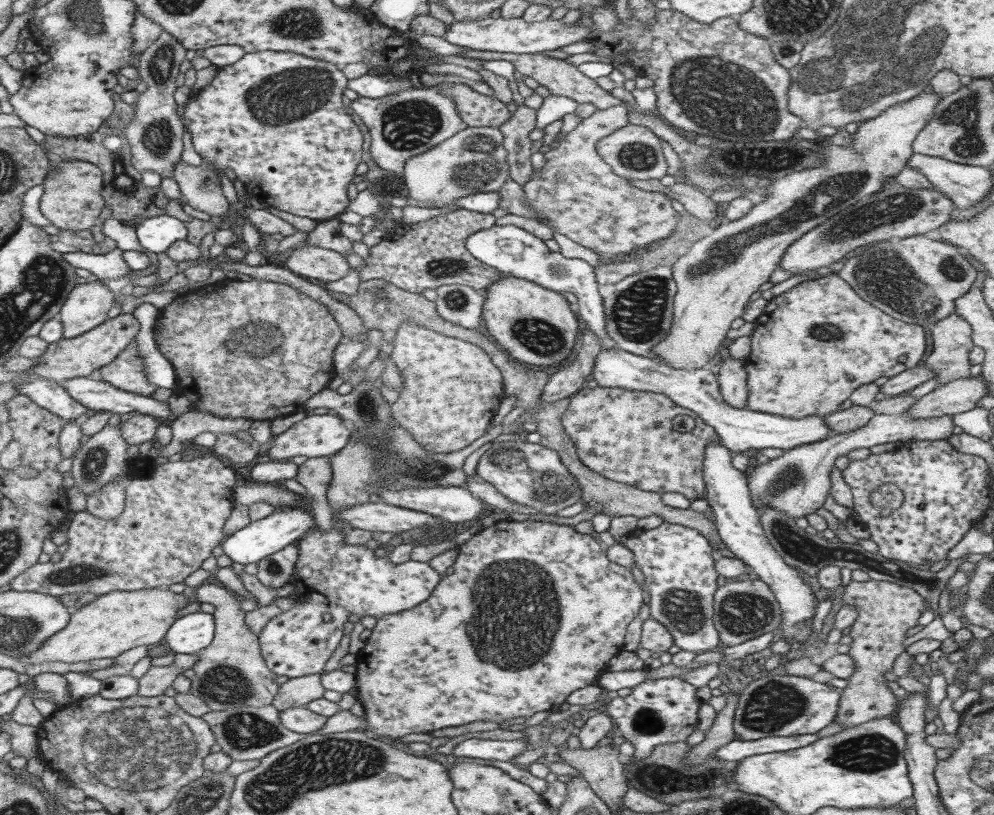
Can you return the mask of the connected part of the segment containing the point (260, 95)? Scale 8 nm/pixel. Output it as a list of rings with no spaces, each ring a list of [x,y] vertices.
[[[261,51],[245,53],[244,56],[234,64],[219,67],[213,80],[203,87],[202,90],[191,94],[190,101],[187,100],[183,108],[182,125],[184,131],[189,134],[193,150],[202,158],[203,166],[211,171],[224,173],[225,169],[231,170],[237,181],[243,183],[244,188],[253,192],[258,200],[267,206],[273,206],[277,210],[295,214],[295,216],[305,216],[315,222],[321,222],[331,217],[336,218],[338,214],[345,211],[349,204],[347,199],[347,186],[355,175],[356,166],[361,163],[361,146],[363,146],[363,136],[347,110],[343,108],[341,95],[347,87],[347,79],[340,71],[340,68],[330,63],[307,59],[300,55],[285,54],[284,52]]]

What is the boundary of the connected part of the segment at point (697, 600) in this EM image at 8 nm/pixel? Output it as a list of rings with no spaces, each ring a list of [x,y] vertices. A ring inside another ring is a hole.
[[[662,523],[653,530],[635,528],[627,534],[621,547],[633,553],[633,561],[645,579],[645,589],[649,593],[647,609],[649,616],[662,624],[673,639],[673,645],[681,651],[701,653],[710,651],[719,644],[718,634],[712,623],[713,594],[717,590],[717,572],[711,557],[712,549],[700,532],[679,524]]]

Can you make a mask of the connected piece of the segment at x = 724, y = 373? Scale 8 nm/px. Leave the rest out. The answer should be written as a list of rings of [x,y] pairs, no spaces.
[[[727,357],[716,375],[719,392],[728,405],[736,409],[746,408],[746,370],[740,360]]]

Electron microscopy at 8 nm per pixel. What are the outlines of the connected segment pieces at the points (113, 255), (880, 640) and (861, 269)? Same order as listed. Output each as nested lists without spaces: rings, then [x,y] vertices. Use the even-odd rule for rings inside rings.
[[[117,246],[105,254],[66,252],[61,254],[61,256],[71,266],[88,270],[91,277],[93,276],[98,279],[111,278],[115,280],[115,278],[129,276],[132,272],[132,268],[129,268],[123,262],[122,251]]]
[[[871,579],[867,582],[851,580],[843,588],[840,599],[842,604],[852,604],[856,610],[855,620],[848,632],[851,638],[848,656],[853,659],[854,669],[846,678],[845,688],[839,690],[840,697],[833,722],[849,728],[876,718],[893,717],[899,699],[885,685],[883,674],[892,669],[895,657],[905,651],[905,632],[918,624],[922,609],[926,608],[923,599],[911,588]]]
[[[914,234],[913,236],[908,236],[905,239],[890,238],[889,240],[873,242],[872,246],[869,244],[868,248],[861,250],[861,253],[855,255],[852,258],[847,258],[845,263],[843,263],[843,266],[841,266],[841,269],[836,272],[836,275],[841,280],[844,280],[853,289],[853,292],[856,292],[861,297],[861,300],[867,301],[869,304],[871,304],[871,306],[877,308],[877,310],[883,311],[884,314],[887,314],[896,320],[911,324],[918,324],[922,328],[928,326],[925,332],[929,332],[929,326],[932,326],[937,321],[947,317],[947,315],[954,313],[955,300],[957,300],[960,296],[963,296],[971,288],[971,283],[973,280],[975,280],[975,274],[977,274],[977,267],[963,248],[959,248],[958,246],[955,247],[955,245],[951,243],[943,243],[943,241],[931,240],[926,238],[923,234]]]

